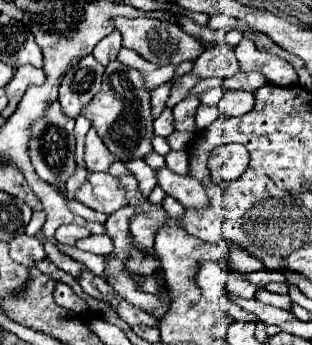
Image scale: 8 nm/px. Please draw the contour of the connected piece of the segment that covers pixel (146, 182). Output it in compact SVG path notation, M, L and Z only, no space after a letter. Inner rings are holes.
M131 159L129 163L125 163L125 167L135 175L135 179L139 181L139 189L143 191L143 195L147 197L153 187L157 185L157 179L155 179L155 171L143 161L143 159Z

